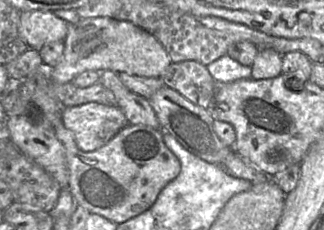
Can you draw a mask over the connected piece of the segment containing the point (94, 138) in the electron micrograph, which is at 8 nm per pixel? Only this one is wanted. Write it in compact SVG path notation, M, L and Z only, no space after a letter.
M96 102L63 107L62 121L85 152L101 148L129 124L120 108Z

